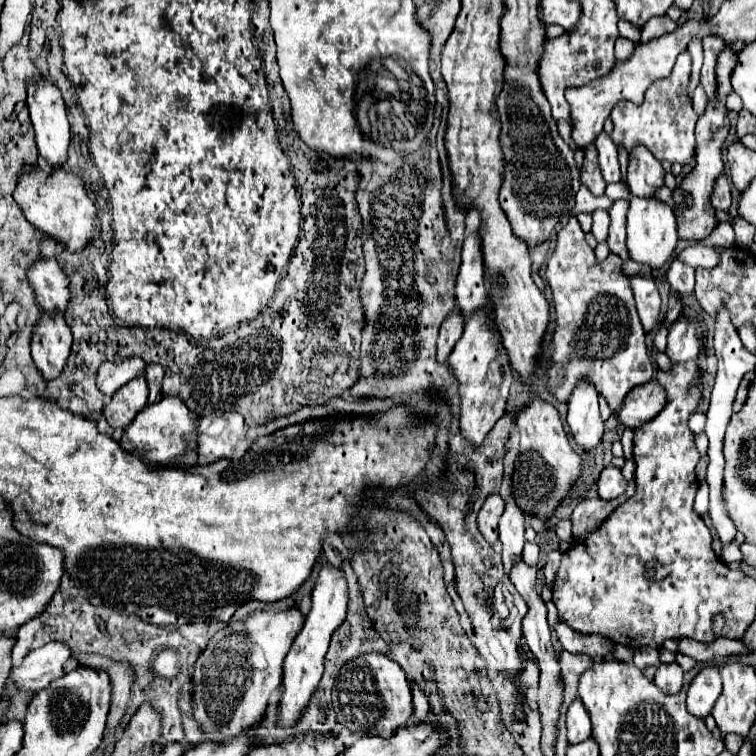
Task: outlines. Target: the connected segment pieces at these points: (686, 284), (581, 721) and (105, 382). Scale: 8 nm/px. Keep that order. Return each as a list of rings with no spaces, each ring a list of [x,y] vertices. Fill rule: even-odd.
[[[675,259],[667,271],[667,281],[671,291],[675,291],[677,295],[691,295],[695,285],[695,269]]]
[[[575,699],[567,711],[567,739],[571,745],[575,745],[575,743],[581,743],[589,737],[591,737],[589,715],[587,715],[585,707],[581,705],[581,701]]]
[[[139,357],[121,363],[105,361],[97,371],[97,387],[99,391],[103,391],[105,397],[111,397],[117,389],[121,389],[125,383],[129,383],[143,371],[145,371],[145,363]]]

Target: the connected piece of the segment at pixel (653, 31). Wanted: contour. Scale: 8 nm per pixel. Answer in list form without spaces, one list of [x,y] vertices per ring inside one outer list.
[[[661,15],[661,17],[651,17],[643,31],[641,31],[641,41],[653,41],[657,37],[663,37],[665,33],[671,33],[677,29],[677,23],[671,21],[667,15]]]

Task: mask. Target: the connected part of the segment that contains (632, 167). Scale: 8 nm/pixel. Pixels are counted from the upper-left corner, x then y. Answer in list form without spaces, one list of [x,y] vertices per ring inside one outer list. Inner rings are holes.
[[[643,147],[635,149],[635,159],[627,167],[627,185],[635,197],[655,197],[655,191],[663,187],[665,171],[661,163]]]

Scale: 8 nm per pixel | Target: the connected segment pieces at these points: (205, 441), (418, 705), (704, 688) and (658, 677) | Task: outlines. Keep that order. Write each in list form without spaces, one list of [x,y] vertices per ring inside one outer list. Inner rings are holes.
[[[235,411],[201,417],[197,425],[199,465],[209,465],[219,459],[241,459],[249,449],[245,433],[245,419]]]
[[[411,685],[413,695],[414,718],[417,722],[423,722],[430,711],[430,705],[423,690],[417,685]]]
[[[707,667],[703,669],[691,683],[689,691],[687,691],[687,711],[699,719],[705,719],[717,697],[721,693],[721,677],[719,671],[715,667]]]
[[[669,663],[669,665],[659,665],[657,673],[655,673],[655,685],[663,691],[663,693],[679,693],[683,687],[683,671],[677,663]]]

